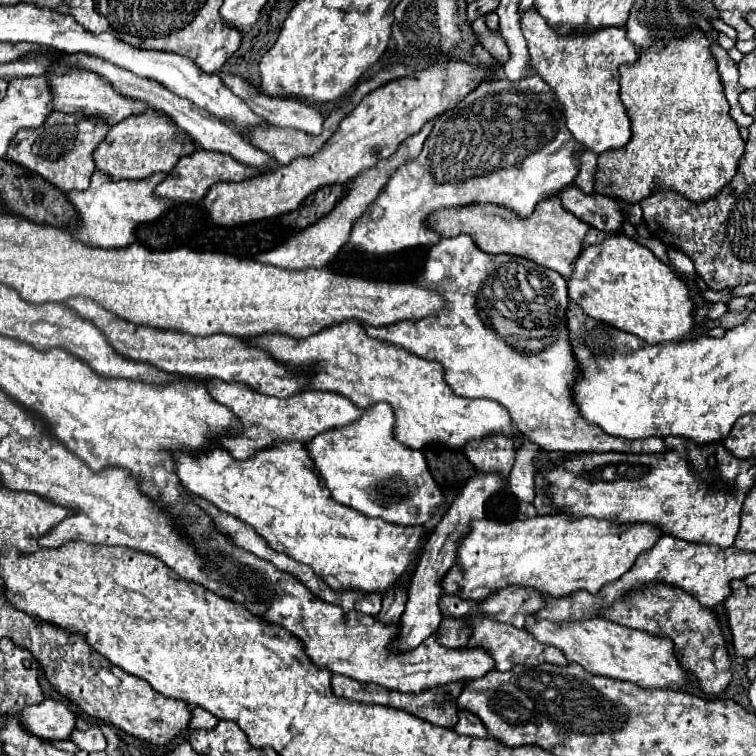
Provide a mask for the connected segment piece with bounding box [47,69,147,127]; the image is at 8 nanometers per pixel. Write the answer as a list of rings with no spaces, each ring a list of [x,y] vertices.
[[[71,69],[65,75],[47,73],[47,83],[49,83],[51,95],[53,95],[53,101],[51,101],[53,111],[59,111],[59,113],[77,113],[79,111],[83,115],[95,115],[95,117],[101,117],[103,121],[107,121],[109,127],[117,125],[119,121],[123,121],[125,117],[129,117],[133,113],[147,109],[145,103],[139,103],[135,99],[127,99],[127,97],[115,93],[115,89],[103,77],[99,77],[91,71]]]

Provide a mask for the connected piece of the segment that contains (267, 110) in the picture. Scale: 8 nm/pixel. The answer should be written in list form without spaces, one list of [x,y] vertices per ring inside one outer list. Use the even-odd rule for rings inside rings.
[[[219,73],[219,77],[223,79],[223,83],[227,83],[227,87],[231,87],[231,91],[235,91],[239,99],[247,103],[247,107],[251,107],[251,111],[267,119],[269,125],[291,127],[291,129],[305,131],[309,135],[321,133],[325,117],[317,109],[307,107],[295,99],[269,97],[259,89],[255,89],[251,83],[247,83],[243,77],[231,73]]]

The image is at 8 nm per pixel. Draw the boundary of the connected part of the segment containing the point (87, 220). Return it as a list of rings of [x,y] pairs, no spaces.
[[[95,171],[91,177],[91,187],[87,191],[71,191],[69,199],[79,211],[79,231],[69,231],[73,237],[81,239],[91,247],[127,247],[137,239],[137,227],[143,223],[153,223],[163,215],[163,211],[173,207],[173,201],[159,199],[153,195],[155,187],[167,177],[167,173],[155,173],[139,181],[113,181],[107,173]]]

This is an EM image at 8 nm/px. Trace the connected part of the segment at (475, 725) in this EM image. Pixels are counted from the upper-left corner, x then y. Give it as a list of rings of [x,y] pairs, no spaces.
[[[459,709],[459,721],[455,725],[455,731],[461,735],[469,735],[469,737],[487,737],[485,727],[481,725],[481,719],[477,719],[477,715]]]

